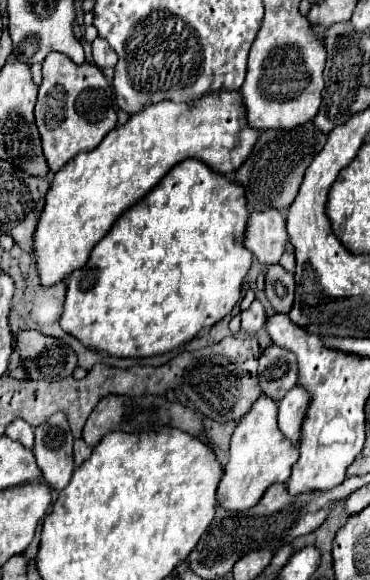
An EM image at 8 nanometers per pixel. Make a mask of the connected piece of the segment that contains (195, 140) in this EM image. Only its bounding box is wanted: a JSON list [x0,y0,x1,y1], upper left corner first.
[35,90,259,286]

